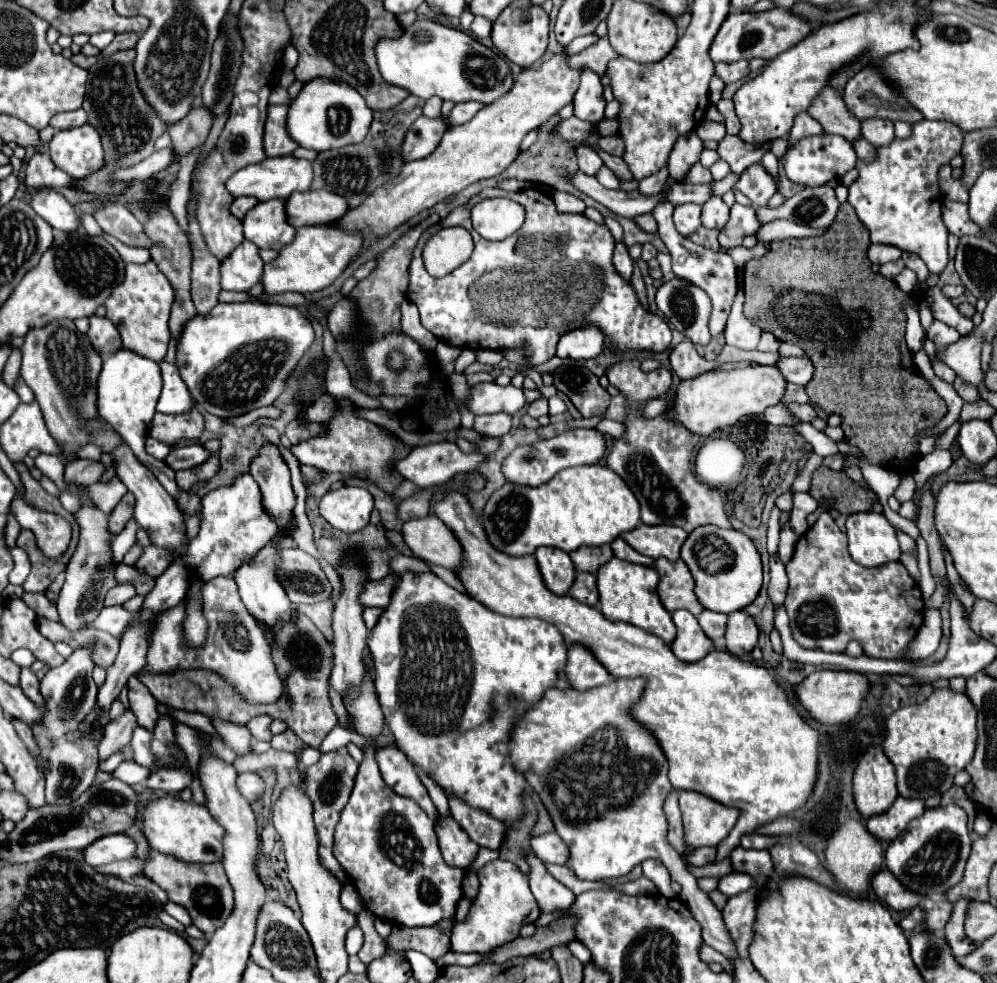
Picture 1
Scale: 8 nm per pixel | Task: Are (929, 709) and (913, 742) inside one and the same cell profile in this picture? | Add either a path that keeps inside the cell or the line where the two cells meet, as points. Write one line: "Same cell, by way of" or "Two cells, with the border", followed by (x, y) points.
Same cell, by way of (917, 738)

